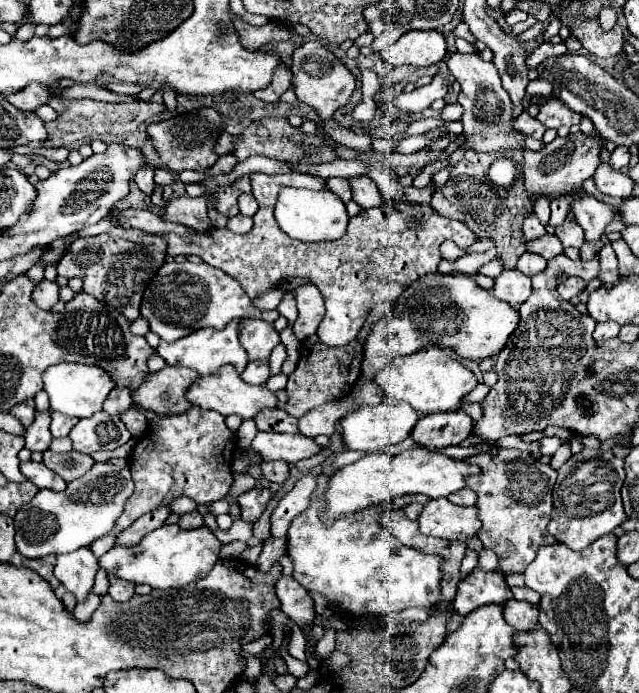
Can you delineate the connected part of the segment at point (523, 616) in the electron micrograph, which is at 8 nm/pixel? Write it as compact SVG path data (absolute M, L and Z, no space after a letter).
M508 600L504 604L504 620L514 628L514 630L530 630L534 628L538 618L538 608L530 602L524 600Z

